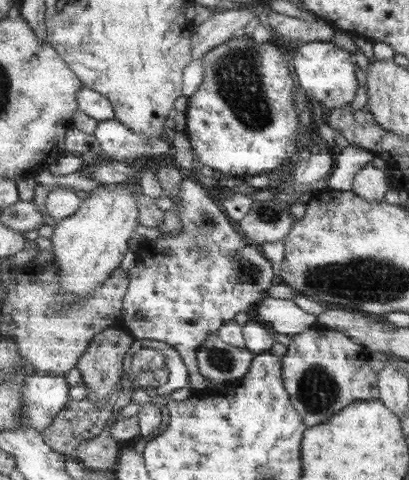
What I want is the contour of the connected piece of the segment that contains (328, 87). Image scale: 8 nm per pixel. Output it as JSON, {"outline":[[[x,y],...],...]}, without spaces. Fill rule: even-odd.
{"outline":[[[330,41],[300,43],[297,47],[294,70],[300,84],[299,89],[307,99],[316,100],[329,110],[354,103],[360,84],[356,78],[356,62],[353,54]]]}

